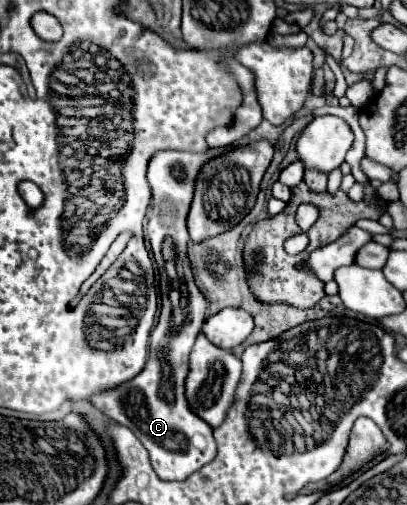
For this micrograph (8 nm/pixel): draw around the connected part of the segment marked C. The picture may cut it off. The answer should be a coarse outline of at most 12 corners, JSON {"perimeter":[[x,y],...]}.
{"perimeter":[[235,145],[159,151],[147,233],[163,299],[133,379],[91,397],[163,481],[217,455],[183,395],[207,299],[187,257],[203,165]]}

